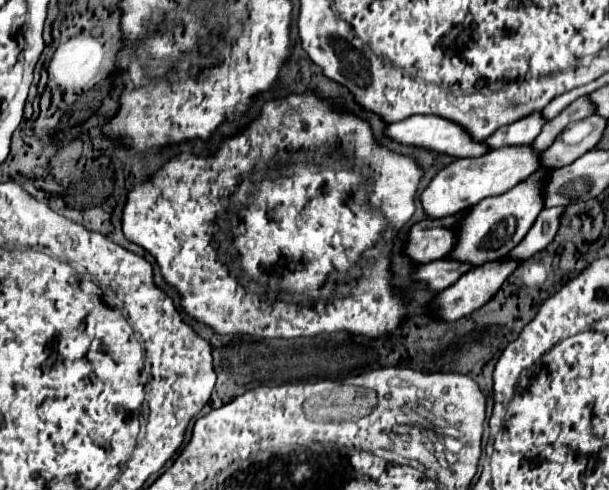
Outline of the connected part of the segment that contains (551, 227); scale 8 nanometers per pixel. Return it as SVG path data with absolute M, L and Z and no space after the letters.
M546 207L538 215L538 219L532 225L532 229L528 231L528 235L510 251L508 259L524 261L524 259L532 257L534 253L542 251L544 247L548 247L560 229L560 221L562 221L564 211L566 211L566 207Z

